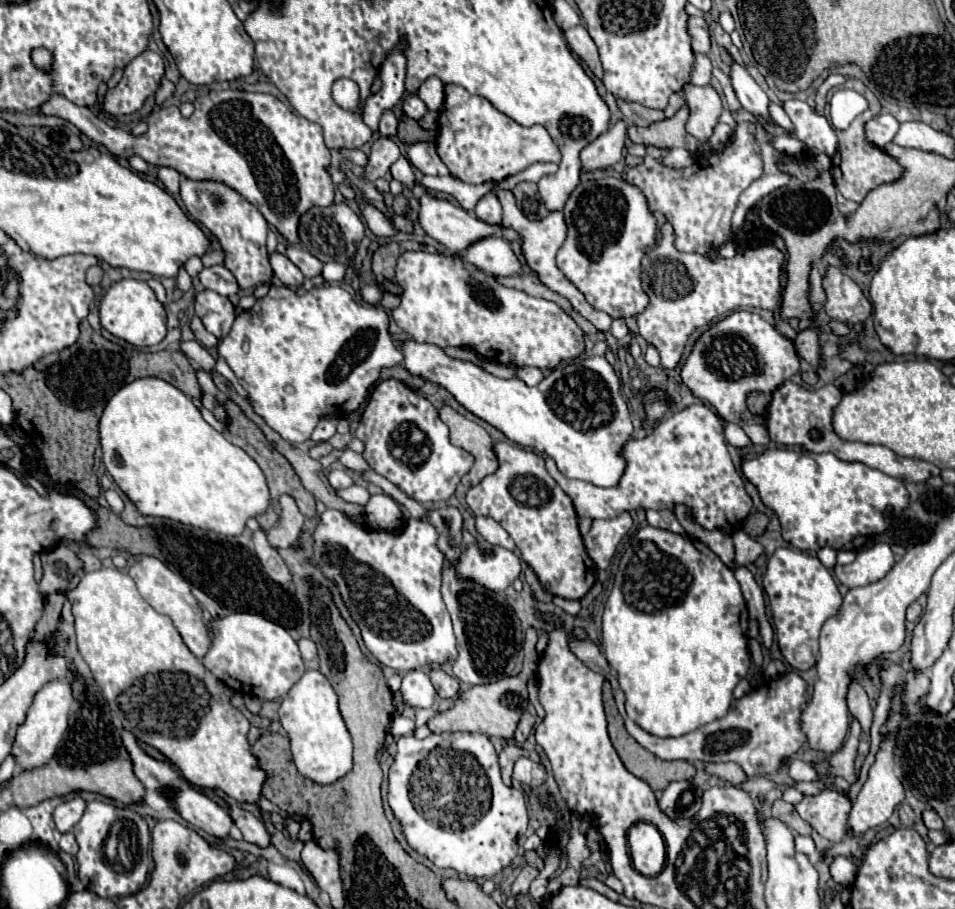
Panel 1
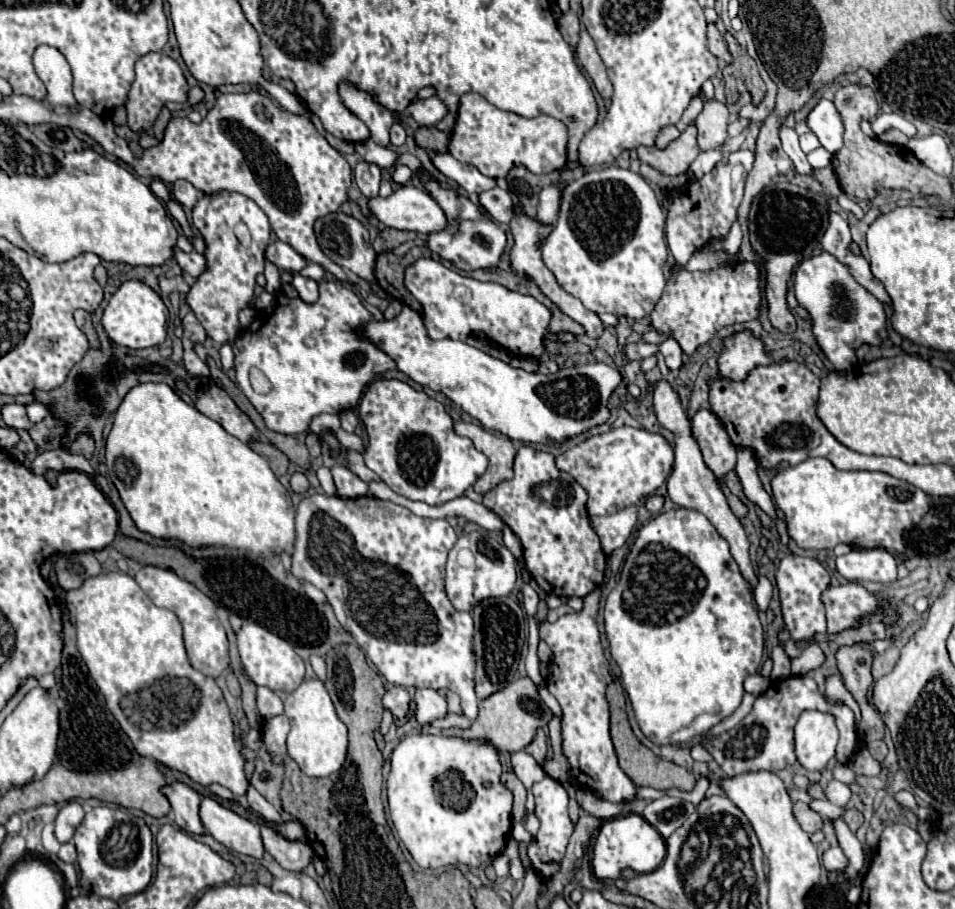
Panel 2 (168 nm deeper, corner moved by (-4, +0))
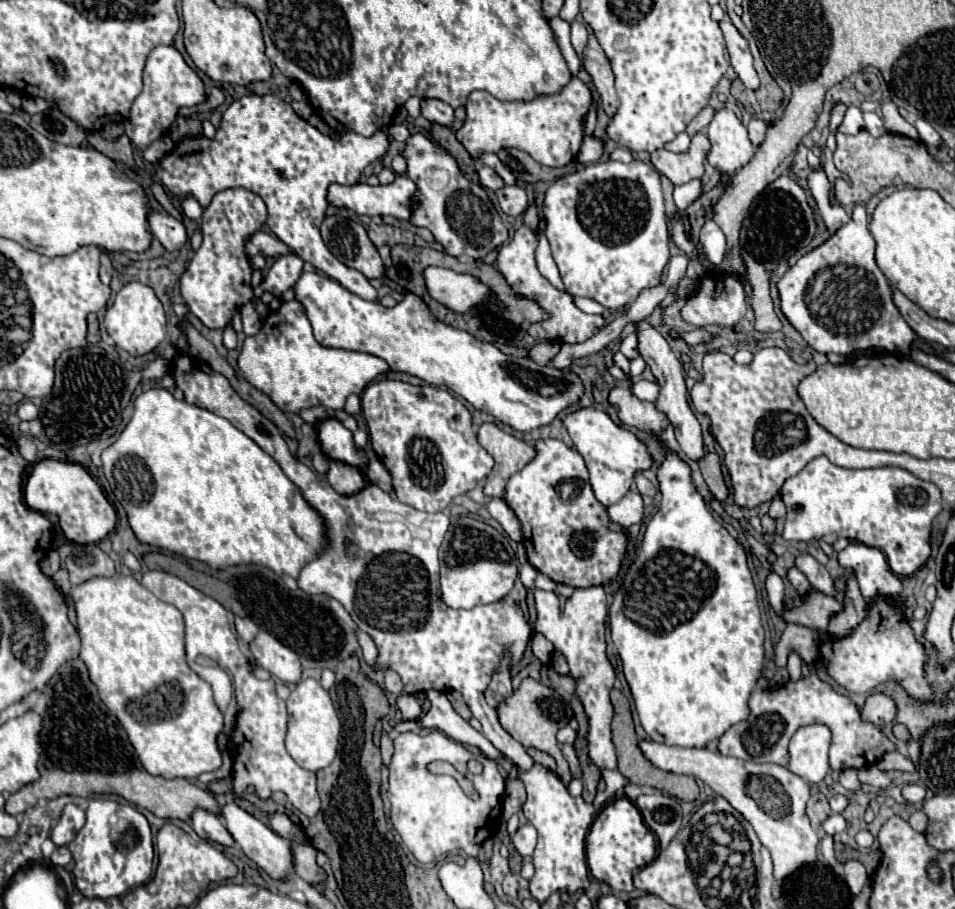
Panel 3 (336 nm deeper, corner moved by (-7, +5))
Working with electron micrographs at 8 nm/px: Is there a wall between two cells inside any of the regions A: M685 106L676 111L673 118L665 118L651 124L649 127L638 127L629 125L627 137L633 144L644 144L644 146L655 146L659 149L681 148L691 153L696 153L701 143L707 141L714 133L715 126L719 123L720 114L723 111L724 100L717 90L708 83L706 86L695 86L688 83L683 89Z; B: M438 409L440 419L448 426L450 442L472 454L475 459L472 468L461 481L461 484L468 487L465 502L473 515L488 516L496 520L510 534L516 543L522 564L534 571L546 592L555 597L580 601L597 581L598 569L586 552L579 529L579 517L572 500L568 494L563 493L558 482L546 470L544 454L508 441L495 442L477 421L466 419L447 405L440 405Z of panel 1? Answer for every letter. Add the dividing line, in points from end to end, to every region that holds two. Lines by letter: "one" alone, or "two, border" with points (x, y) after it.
A: two, border (685, 105), (688, 109), (685, 129), (701, 142)
B: two, border (496, 442), (492, 449), (498, 467), (469, 489)

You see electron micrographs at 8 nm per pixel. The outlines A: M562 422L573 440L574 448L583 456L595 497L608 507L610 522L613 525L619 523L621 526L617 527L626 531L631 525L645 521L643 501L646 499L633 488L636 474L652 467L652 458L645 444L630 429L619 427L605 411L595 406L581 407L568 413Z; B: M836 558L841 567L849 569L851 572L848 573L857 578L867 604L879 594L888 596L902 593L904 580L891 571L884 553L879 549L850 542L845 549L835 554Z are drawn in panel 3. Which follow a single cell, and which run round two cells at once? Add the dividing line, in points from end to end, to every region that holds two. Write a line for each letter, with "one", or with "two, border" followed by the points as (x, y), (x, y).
A: two, border (633, 488), (620, 499), (608, 508)
B: one

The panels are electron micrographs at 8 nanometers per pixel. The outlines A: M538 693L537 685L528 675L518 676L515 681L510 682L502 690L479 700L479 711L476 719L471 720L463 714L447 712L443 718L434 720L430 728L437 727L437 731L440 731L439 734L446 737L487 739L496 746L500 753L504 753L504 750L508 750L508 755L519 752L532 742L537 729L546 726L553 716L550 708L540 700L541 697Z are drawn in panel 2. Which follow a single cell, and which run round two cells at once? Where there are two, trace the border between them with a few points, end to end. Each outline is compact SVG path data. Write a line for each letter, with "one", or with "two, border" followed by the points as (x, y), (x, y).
A: two, border (472, 720), (469, 726), (464, 729), (451, 726), (439, 730)

